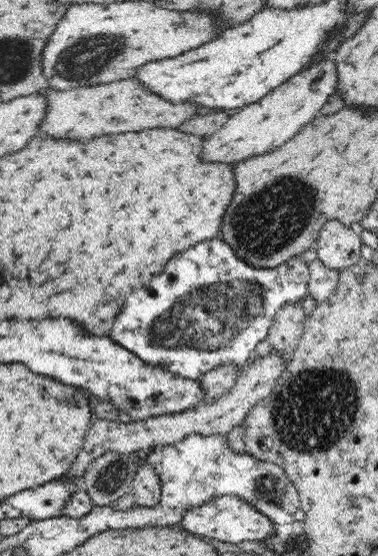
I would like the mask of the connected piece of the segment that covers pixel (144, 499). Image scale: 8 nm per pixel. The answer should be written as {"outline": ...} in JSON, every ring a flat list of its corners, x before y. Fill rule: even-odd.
{"outline":[[146,462,137,468,130,492,133,494,135,506,153,507,160,498,160,481,154,468]]}

